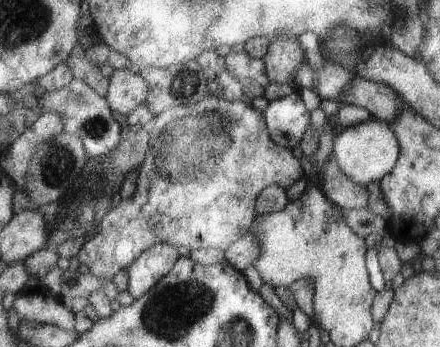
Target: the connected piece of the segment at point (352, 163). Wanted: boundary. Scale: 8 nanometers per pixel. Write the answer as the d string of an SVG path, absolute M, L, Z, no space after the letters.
M372 117L344 129L332 142L331 154L353 182L367 184L379 182L394 167L399 156L399 143L386 122Z

